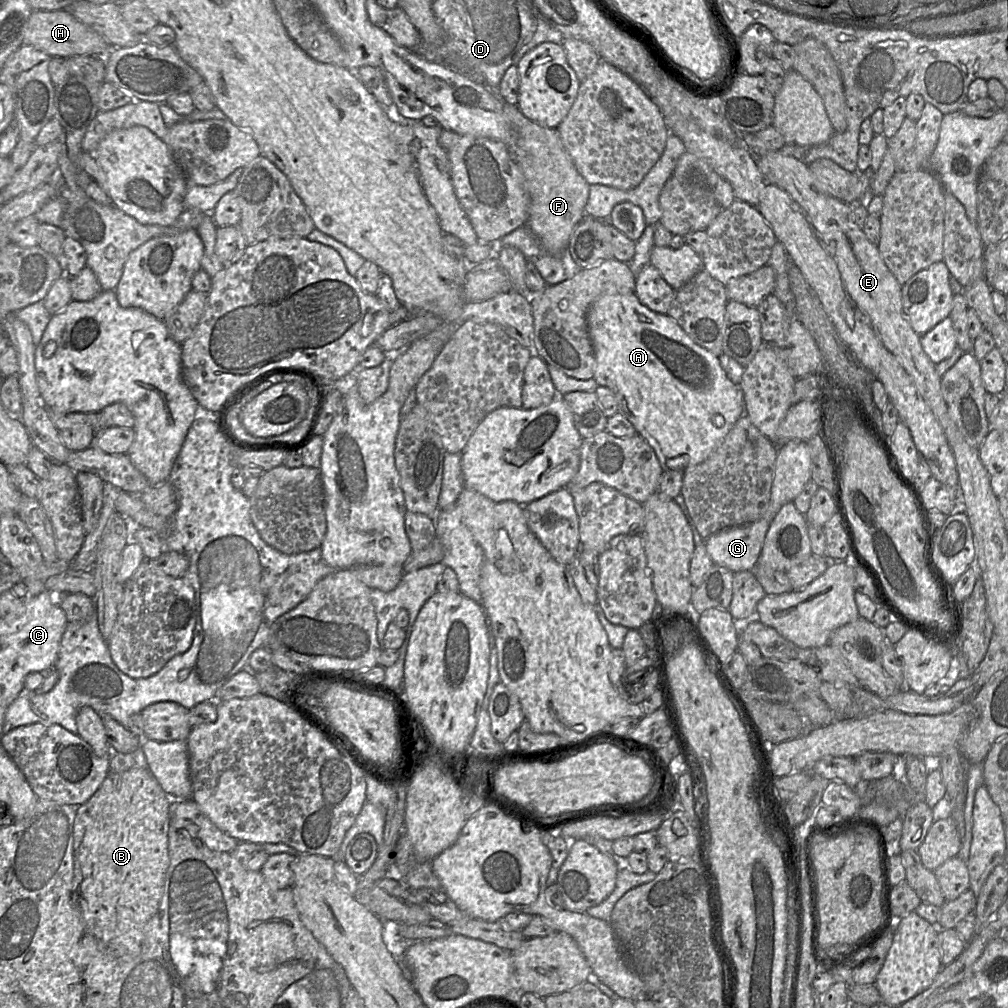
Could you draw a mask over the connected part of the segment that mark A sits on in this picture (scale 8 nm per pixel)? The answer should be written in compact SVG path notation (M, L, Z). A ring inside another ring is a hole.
M635 293L604 294L596 299L591 304L587 313L587 327L595 357L593 379L597 382L598 386L607 387L614 393L618 405L618 412L628 419L634 426L637 435L644 438L654 450L663 471L684 471L688 467L705 461L720 445L739 418L745 414L742 390L738 385L733 384L728 379L720 366L718 357L693 342L671 317L653 312L641 304Z

